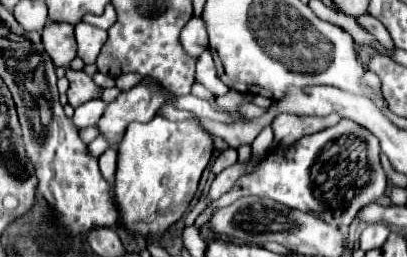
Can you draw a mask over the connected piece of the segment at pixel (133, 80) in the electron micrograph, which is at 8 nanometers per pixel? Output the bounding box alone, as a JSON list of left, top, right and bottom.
[117,74,143,92]

